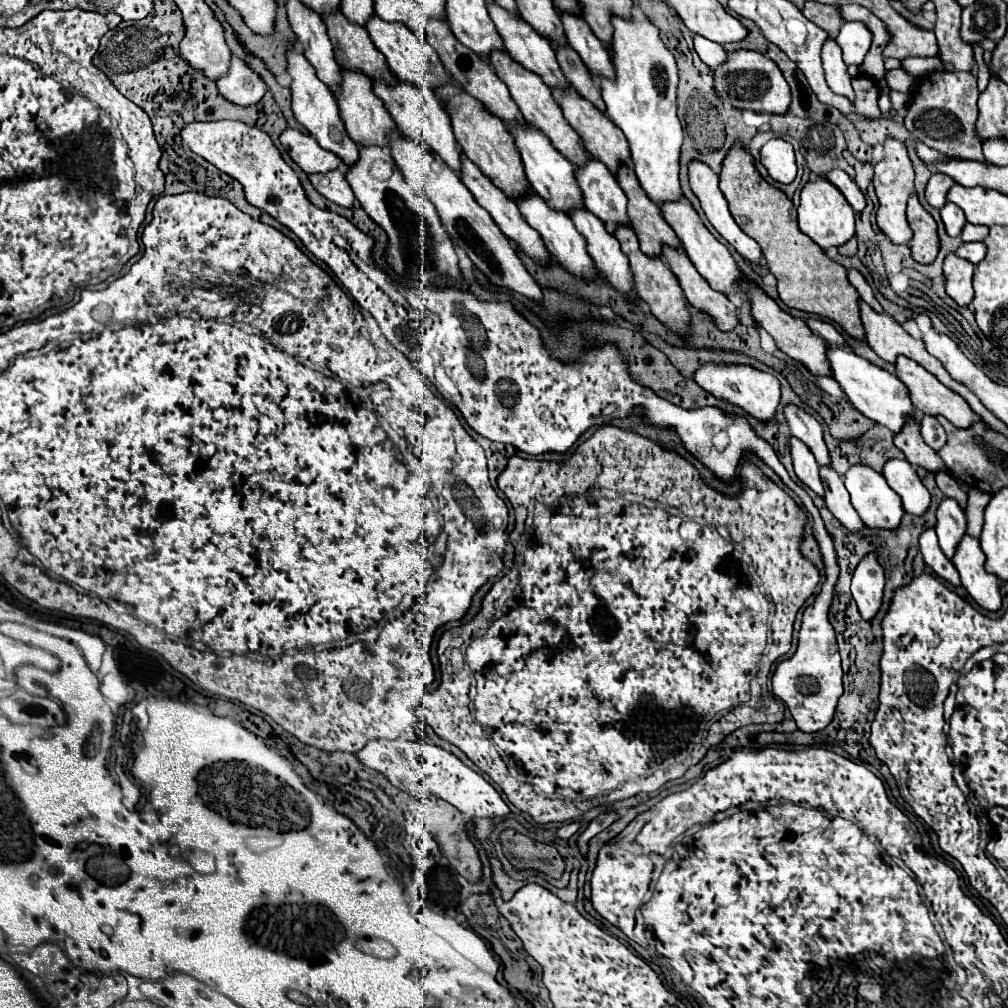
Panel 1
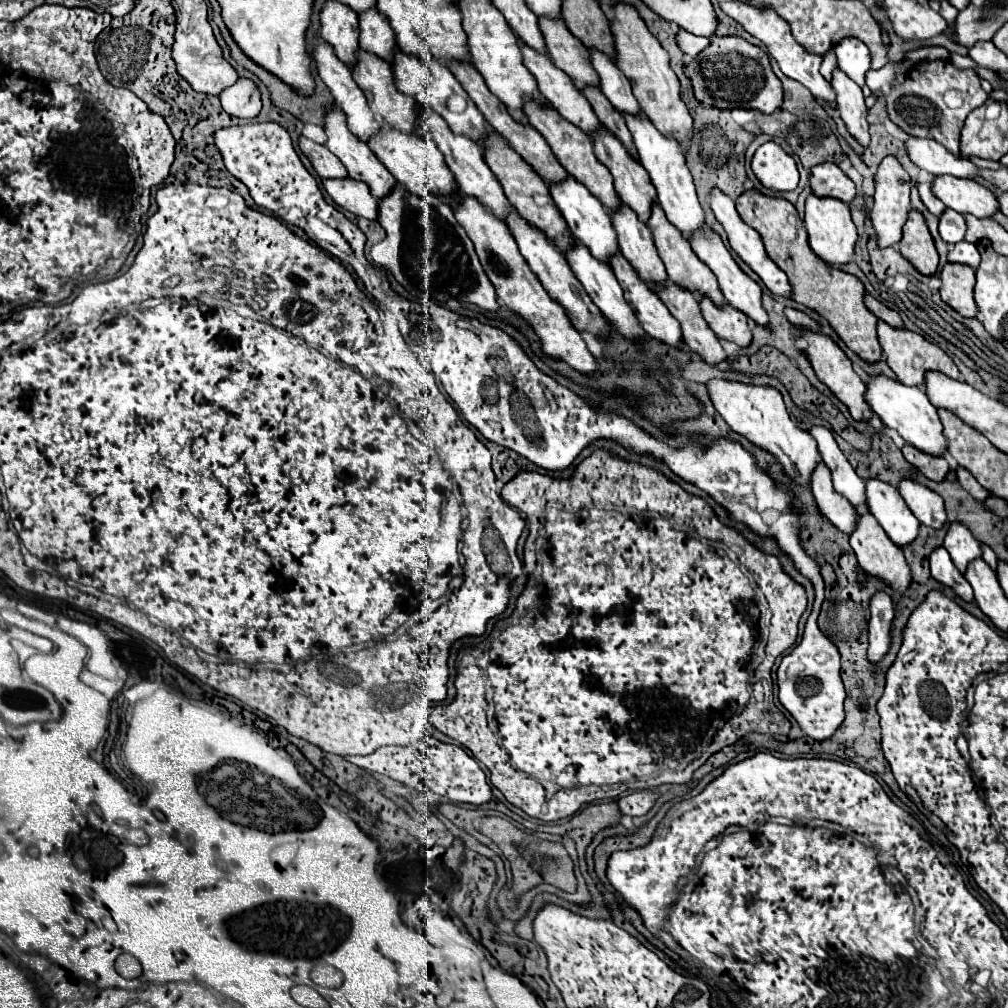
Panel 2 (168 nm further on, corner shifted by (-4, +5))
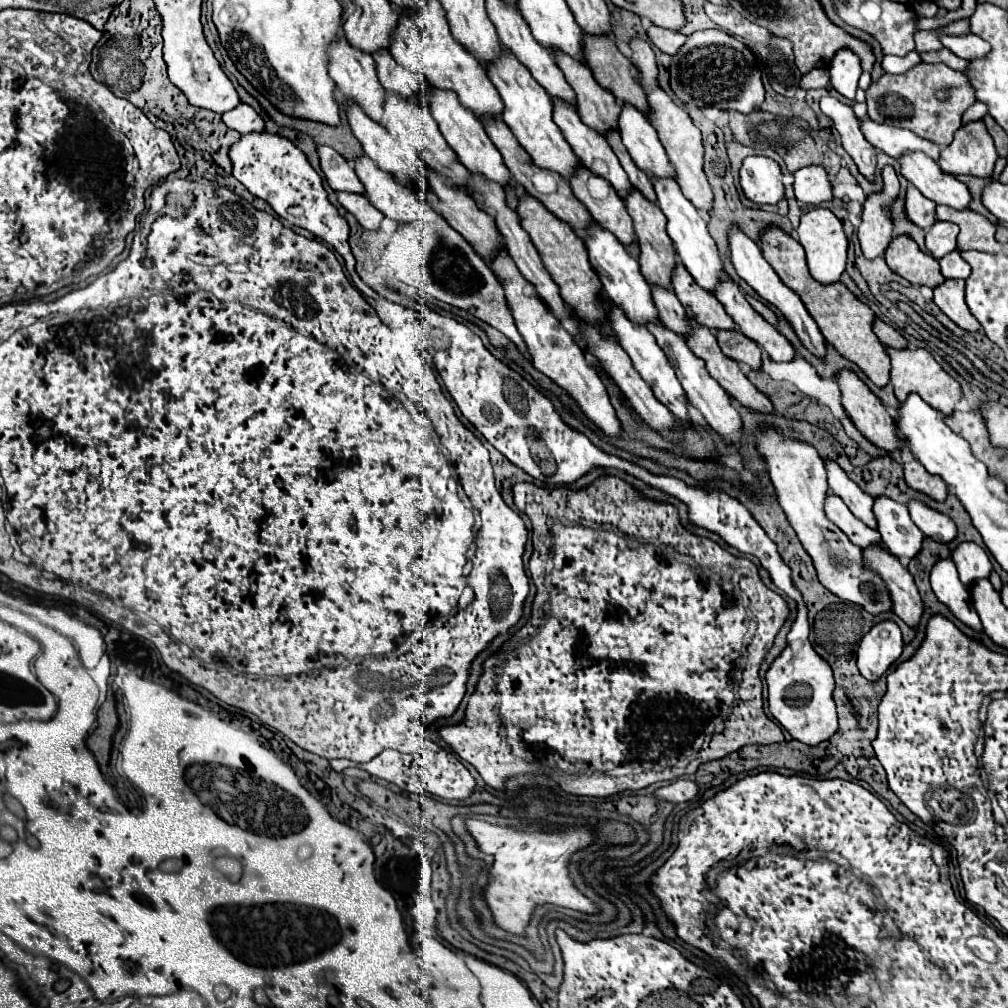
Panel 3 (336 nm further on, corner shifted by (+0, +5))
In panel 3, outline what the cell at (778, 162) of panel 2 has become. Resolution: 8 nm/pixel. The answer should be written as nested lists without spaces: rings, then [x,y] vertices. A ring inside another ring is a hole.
[[[747,156],[741,166],[741,188],[757,204],[777,204],[785,196],[781,166],[767,156]]]

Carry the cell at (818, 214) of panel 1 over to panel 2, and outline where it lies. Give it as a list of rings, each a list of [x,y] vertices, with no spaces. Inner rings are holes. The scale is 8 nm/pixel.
[[[811,194],[805,204],[805,228],[809,236],[809,246],[811,250],[829,266],[841,266],[851,262],[853,258],[853,248],[857,242],[857,228],[851,220],[849,206],[835,200],[835,198],[817,198]]]

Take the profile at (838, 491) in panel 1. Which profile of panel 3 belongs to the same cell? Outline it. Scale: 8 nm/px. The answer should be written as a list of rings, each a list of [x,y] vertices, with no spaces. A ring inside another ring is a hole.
[[[877,544],[863,548],[863,564],[867,566],[867,570],[879,574],[881,580],[885,582],[891,594],[893,612],[905,624],[917,626],[923,614],[923,602],[907,566],[903,566],[901,560],[893,556],[887,548]]]

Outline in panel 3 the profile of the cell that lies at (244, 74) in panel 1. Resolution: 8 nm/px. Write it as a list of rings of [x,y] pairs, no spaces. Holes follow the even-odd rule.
[[[239,102],[233,110],[225,112],[223,122],[241,134],[247,134],[253,130],[257,130],[257,132],[263,130],[263,118],[245,102]]]

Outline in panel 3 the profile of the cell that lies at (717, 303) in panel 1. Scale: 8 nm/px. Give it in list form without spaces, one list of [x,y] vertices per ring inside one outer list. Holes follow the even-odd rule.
[[[719,330],[717,342],[719,342],[725,356],[729,356],[737,362],[745,362],[753,370],[761,368],[759,346],[751,338],[745,338],[745,334],[741,334],[739,330]]]

